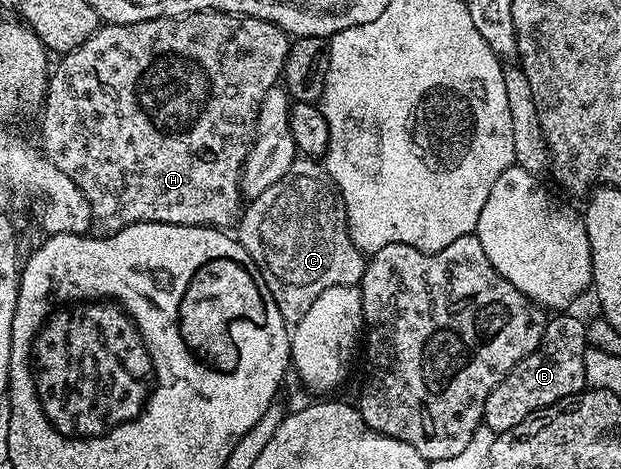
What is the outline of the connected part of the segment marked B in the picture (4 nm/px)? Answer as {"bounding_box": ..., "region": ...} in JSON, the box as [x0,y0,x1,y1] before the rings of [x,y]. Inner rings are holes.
{"bounding_box":[482,313,588,433],"region":[[[570,313],[555,314],[558,315],[555,319],[547,318],[540,345],[536,345],[536,349],[532,349],[528,357],[521,359],[504,377],[504,381],[500,381],[496,389],[492,389],[492,393],[488,393],[488,401],[484,401],[484,413],[482,414],[485,427],[495,433],[507,431],[512,429],[512,425],[520,425],[520,421],[524,421],[529,415],[534,415],[544,410],[545,407],[551,407],[552,404],[559,403],[562,399],[579,395],[580,392],[587,390],[586,366],[584,365],[584,357],[588,350],[586,327],[576,316],[566,314]]]}

